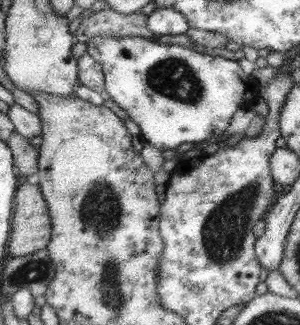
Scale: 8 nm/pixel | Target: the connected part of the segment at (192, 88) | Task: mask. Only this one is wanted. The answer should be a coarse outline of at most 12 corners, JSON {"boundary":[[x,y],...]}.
{"boundary":[[92,36],[108,98],[143,143],[220,136],[246,104],[236,61]]}

